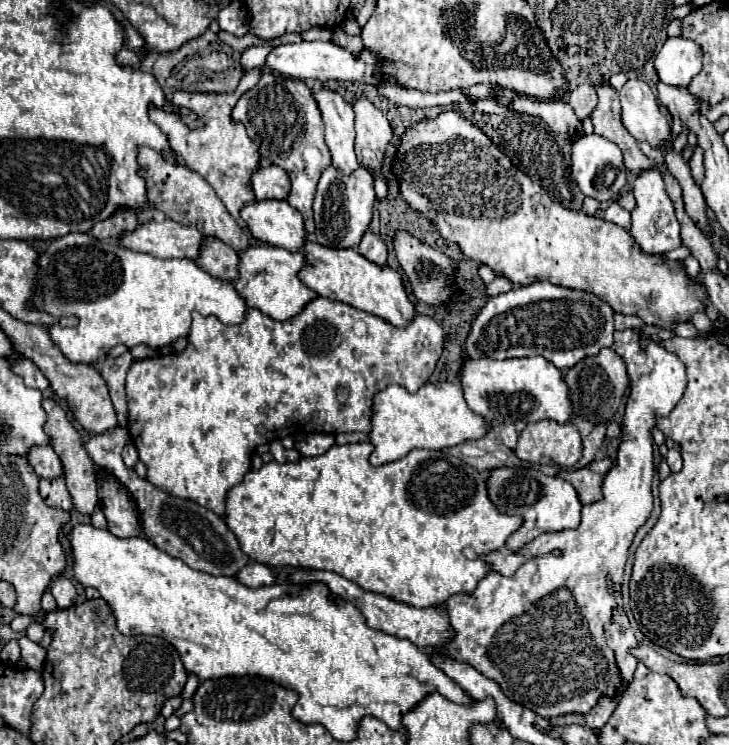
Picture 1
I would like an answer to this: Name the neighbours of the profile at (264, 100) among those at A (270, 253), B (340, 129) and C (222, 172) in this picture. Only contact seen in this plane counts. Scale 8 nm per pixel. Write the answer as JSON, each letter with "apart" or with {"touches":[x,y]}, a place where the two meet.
{"A":"apart","B":{"touches":[323,125]},"C":{"touches":[242,122]}}

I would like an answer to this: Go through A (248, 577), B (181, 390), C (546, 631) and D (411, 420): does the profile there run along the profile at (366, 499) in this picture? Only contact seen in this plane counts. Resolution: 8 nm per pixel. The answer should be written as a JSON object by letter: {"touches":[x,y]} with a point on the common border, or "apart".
{"A":{"touches":[261,563]},"B":{"touches":[230,490]},"C":{"touches":[465,593]},"D":{"touches":[397,459]}}

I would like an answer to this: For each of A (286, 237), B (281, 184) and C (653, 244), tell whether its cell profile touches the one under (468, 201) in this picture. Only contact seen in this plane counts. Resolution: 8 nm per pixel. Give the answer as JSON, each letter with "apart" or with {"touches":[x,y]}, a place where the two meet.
{"A":"apart","B":"apart","C":{"touches":[639,247]}}

